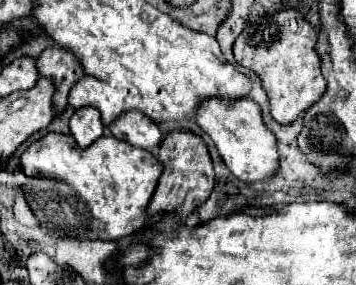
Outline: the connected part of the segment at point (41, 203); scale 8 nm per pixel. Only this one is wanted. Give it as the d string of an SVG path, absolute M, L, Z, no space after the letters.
M87 106L75 110L71 116L71 134L55 134L49 132L41 140L33 142L23 154L21 154L21 170L29 176L45 178L47 184L43 186L31 186L25 188L25 200L33 214L37 216L39 224L45 228L59 228L59 238L71 240L123 240L135 230L141 230L147 226L145 208L155 192L155 186L161 176L161 162L147 150L135 148L129 142L117 140L113 136L101 136L103 134L103 122L99 118L99 110Z

